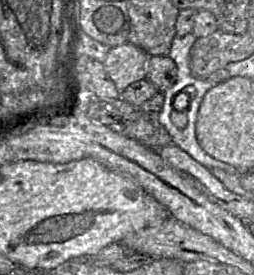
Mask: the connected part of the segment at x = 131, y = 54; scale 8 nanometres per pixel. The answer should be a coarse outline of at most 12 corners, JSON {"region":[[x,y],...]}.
{"region":[[127,42],[103,64],[116,88],[146,78],[150,57]]}

